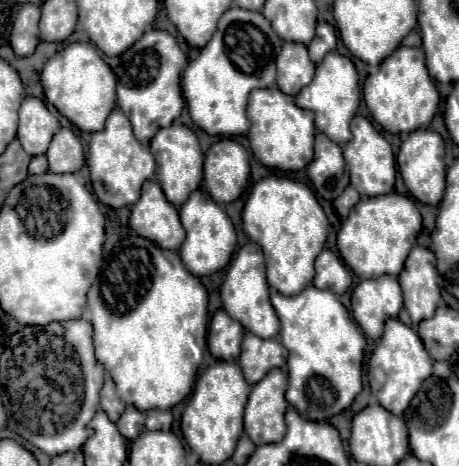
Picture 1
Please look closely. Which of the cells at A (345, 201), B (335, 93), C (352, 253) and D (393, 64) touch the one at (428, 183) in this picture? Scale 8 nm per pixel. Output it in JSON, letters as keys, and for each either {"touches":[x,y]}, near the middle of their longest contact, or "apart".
{"A":"apart","B":"apart","C":{"touches":[414,199]},"D":{"touches":[413,130]}}

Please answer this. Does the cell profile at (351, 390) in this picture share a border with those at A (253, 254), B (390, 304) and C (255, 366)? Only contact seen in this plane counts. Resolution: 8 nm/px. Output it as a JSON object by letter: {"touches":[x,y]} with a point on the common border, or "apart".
{"A":{"touches":[275,312]},"B":{"touches":[358,325]},"C":{"touches":[286,351]}}

